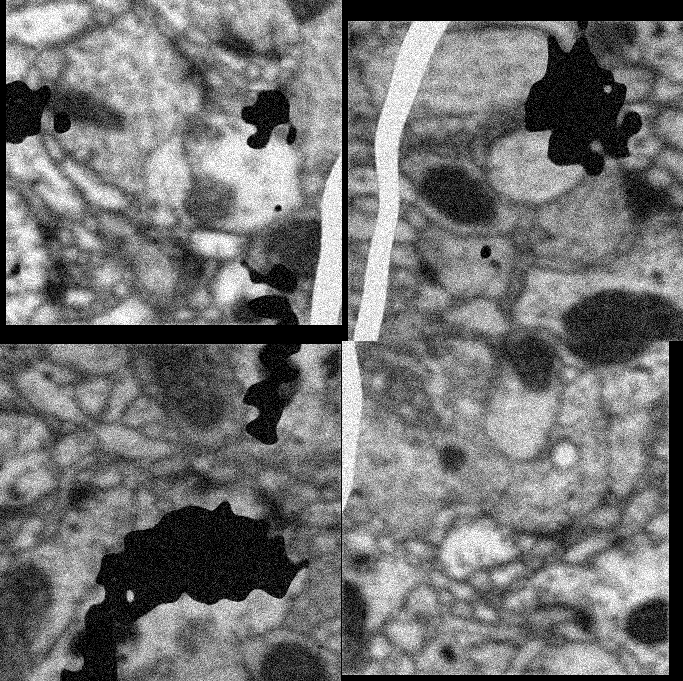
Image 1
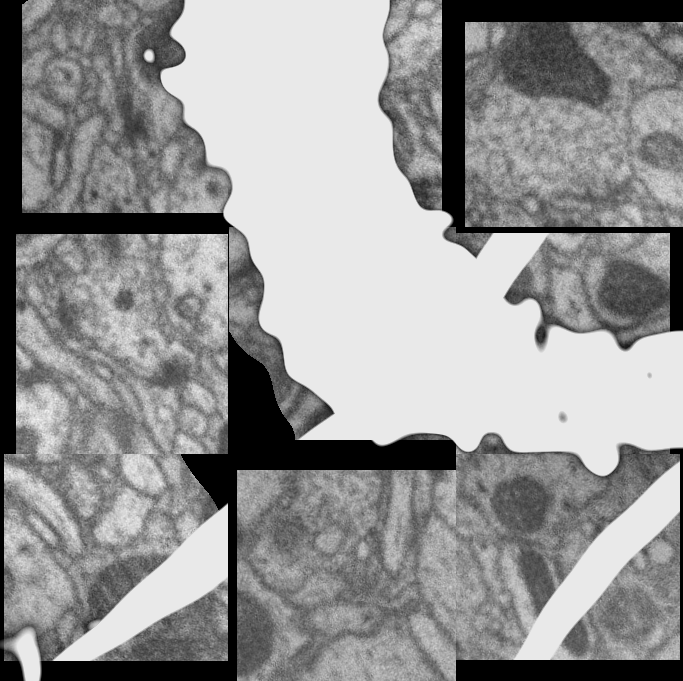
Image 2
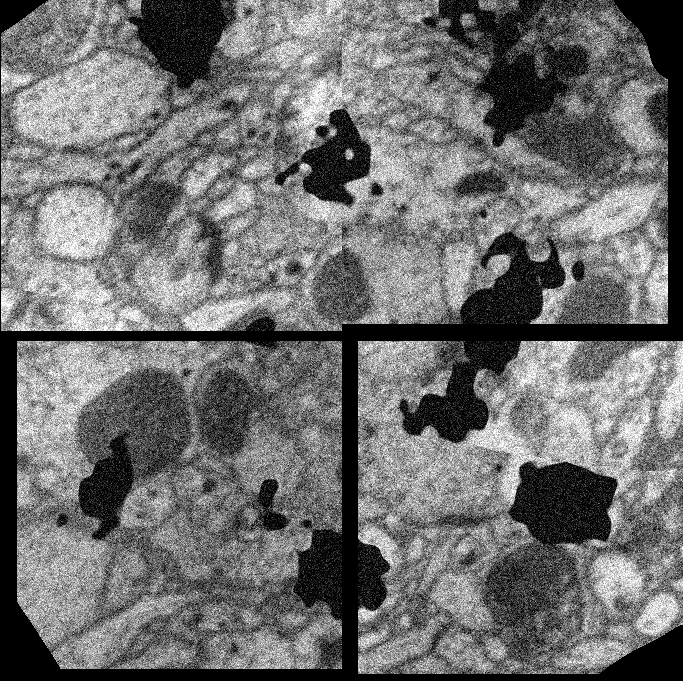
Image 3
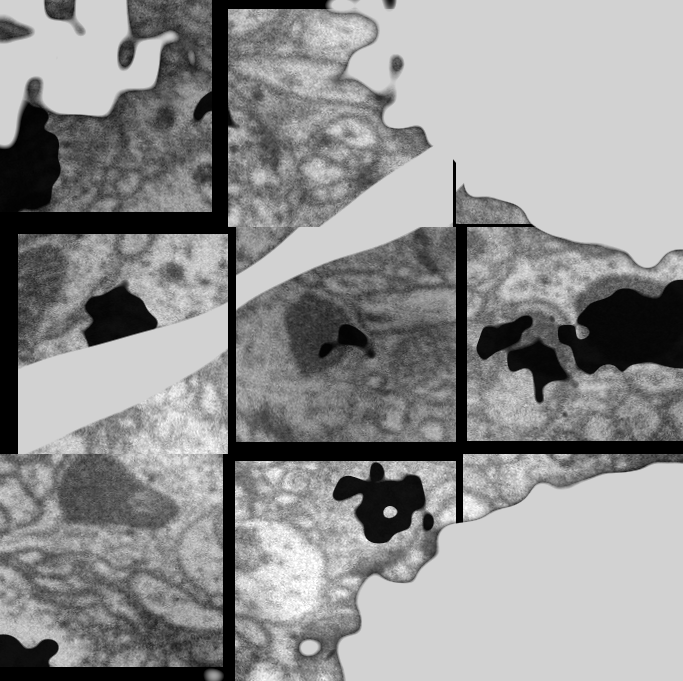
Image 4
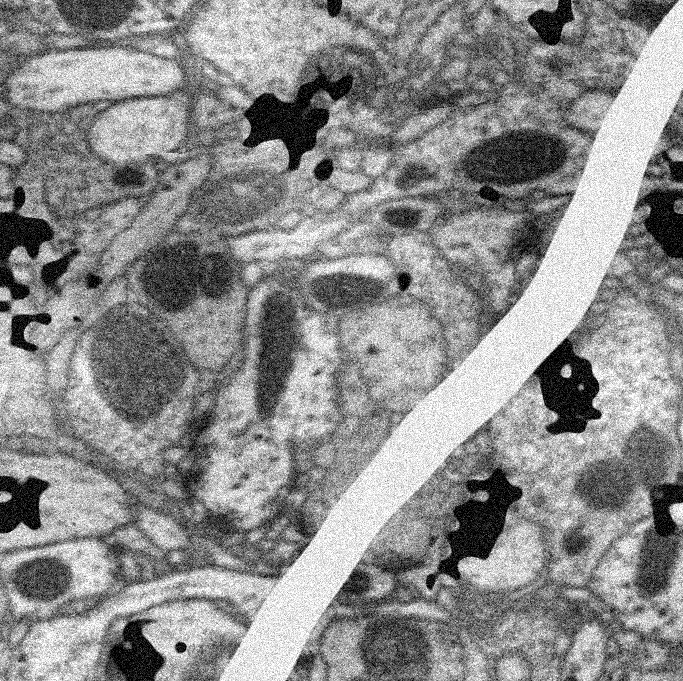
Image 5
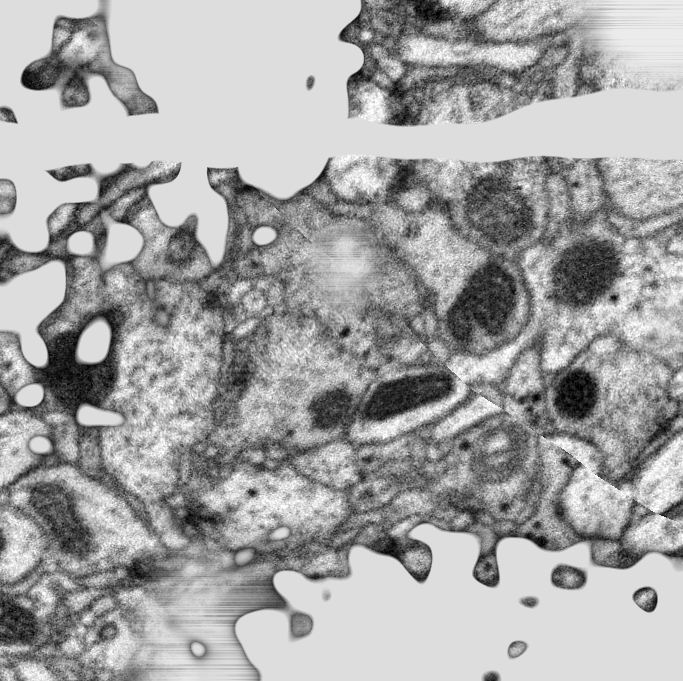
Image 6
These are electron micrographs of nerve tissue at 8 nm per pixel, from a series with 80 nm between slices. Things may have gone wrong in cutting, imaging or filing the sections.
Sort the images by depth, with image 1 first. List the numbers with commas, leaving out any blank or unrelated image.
1, 3, 4, 2, 6, 5

